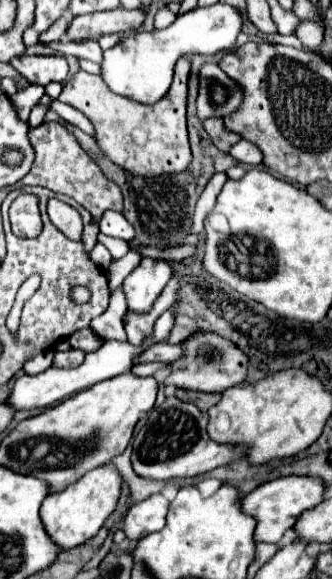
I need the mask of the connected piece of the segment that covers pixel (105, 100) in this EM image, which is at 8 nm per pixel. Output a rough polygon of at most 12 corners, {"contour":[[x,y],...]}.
{"contour":[[189,62],[155,106],[79,70],[59,102],[95,126],[101,152],[139,178],[191,164]]}

